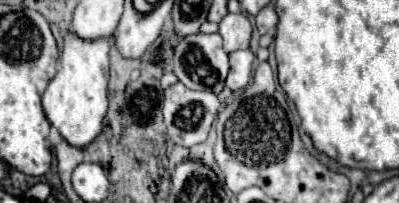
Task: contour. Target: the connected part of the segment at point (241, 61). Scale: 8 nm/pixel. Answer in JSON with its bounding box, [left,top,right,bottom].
[226,50,254,90]

